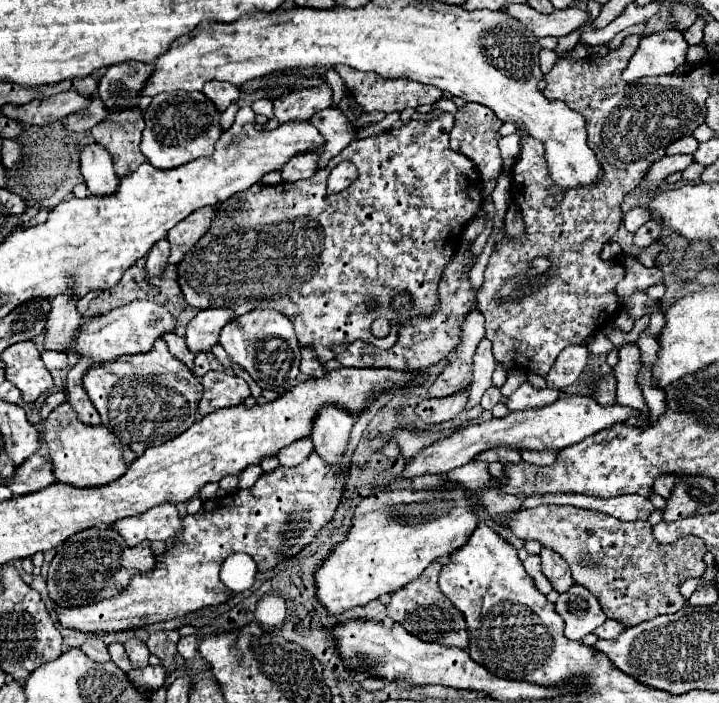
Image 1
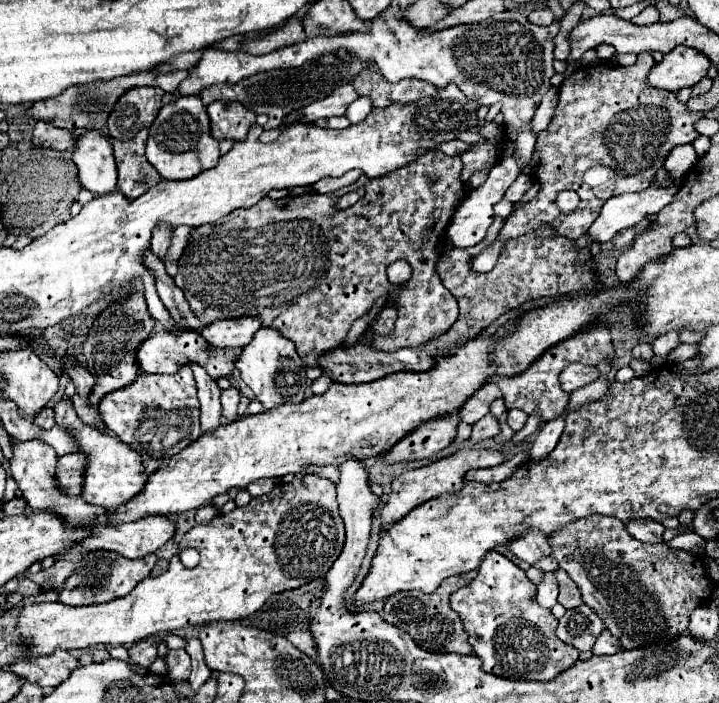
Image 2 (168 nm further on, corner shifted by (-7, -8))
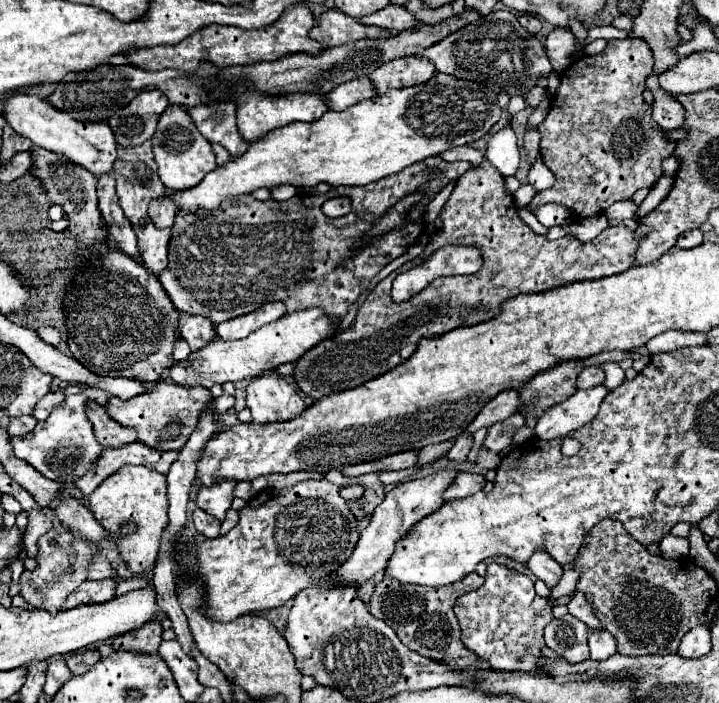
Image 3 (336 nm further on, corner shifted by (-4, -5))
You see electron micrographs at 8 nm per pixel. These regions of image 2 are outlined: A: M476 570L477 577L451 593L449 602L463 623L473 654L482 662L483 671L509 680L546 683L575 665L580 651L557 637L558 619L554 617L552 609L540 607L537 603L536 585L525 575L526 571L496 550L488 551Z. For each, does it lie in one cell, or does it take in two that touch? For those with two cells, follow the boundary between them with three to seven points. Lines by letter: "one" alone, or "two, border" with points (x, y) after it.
A: one

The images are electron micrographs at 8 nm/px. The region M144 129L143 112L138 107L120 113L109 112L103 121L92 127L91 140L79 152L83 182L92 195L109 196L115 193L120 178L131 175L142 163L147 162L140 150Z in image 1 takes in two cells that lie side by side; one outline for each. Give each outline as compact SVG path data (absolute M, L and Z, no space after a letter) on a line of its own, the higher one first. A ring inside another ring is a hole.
M132 108L109 115L90 130L91 141L107 149L112 157L114 172L124 178L147 162L140 150L142 133L145 129L143 112Z
M89 141L79 152L83 182L92 195L109 196L115 193L120 178L114 172L112 157L99 143Z

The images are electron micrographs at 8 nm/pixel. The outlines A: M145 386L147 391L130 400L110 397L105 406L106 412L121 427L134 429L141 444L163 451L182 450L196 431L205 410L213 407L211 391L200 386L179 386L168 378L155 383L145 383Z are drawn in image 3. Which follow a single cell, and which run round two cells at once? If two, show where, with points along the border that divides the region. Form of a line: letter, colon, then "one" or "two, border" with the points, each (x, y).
A: one

